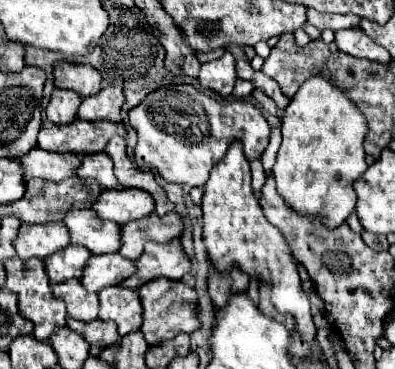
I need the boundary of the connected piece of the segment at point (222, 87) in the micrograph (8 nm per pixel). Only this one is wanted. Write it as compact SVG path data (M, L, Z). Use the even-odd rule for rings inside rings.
M224 53L220 59L204 63L200 67L198 81L204 89L210 89L210 91L218 93L220 97L228 97L232 93L232 87L236 81L236 69L234 69L232 53Z

